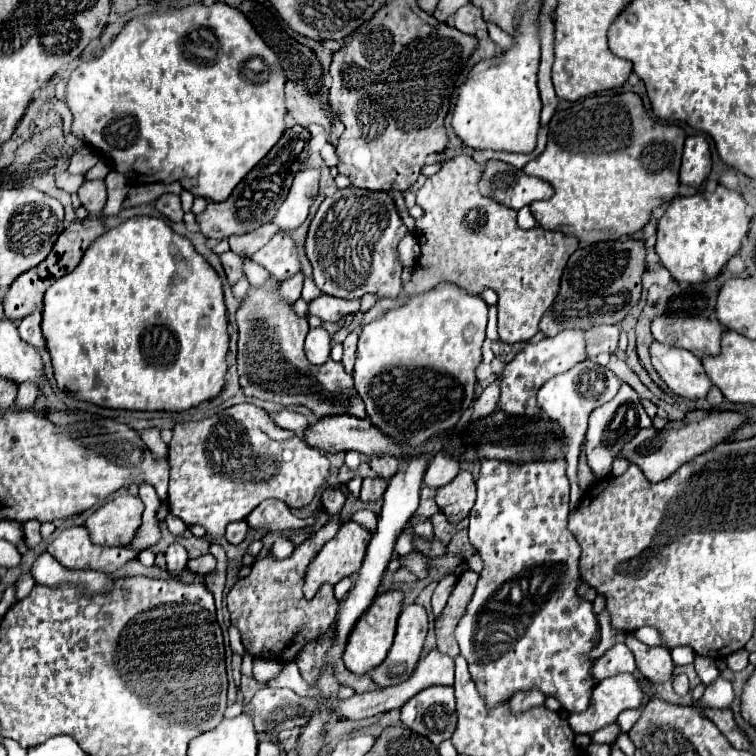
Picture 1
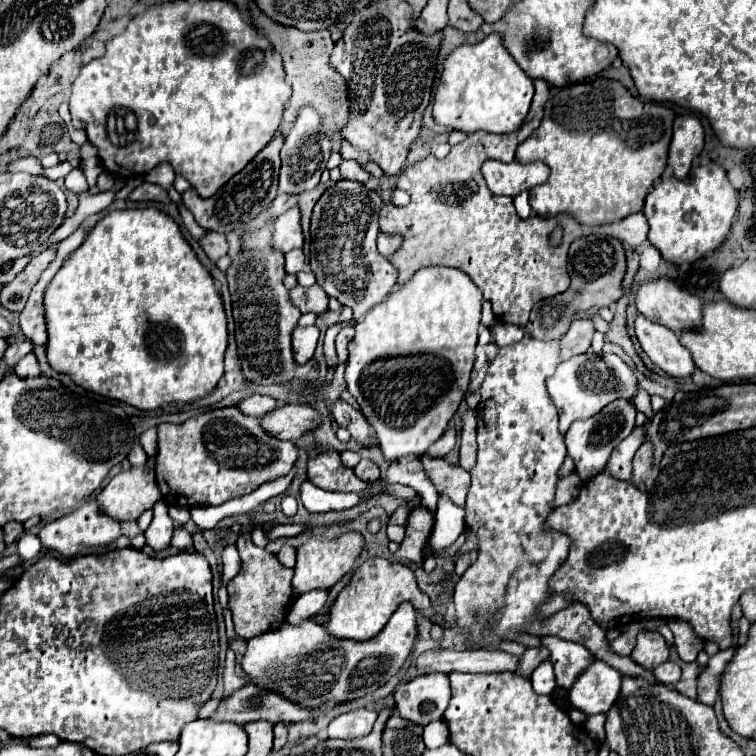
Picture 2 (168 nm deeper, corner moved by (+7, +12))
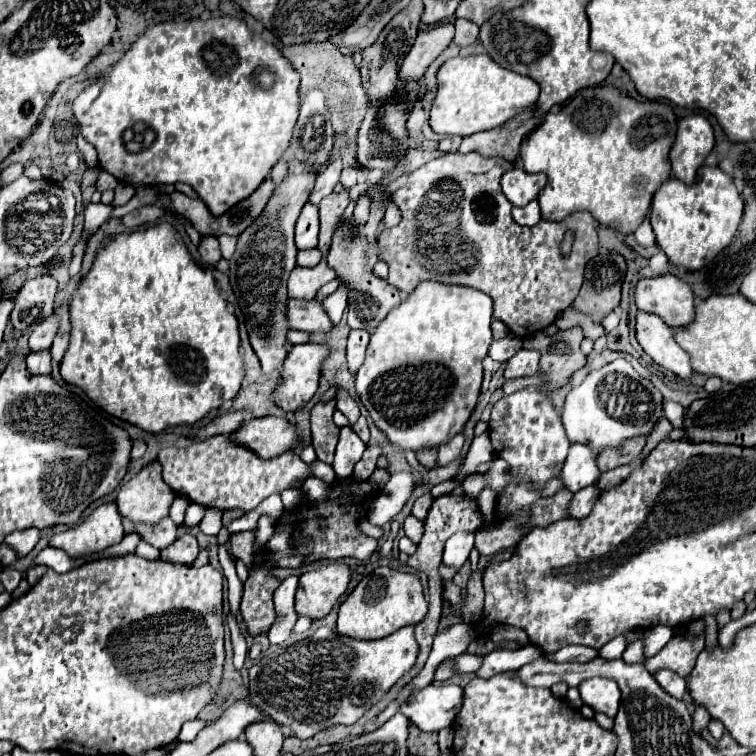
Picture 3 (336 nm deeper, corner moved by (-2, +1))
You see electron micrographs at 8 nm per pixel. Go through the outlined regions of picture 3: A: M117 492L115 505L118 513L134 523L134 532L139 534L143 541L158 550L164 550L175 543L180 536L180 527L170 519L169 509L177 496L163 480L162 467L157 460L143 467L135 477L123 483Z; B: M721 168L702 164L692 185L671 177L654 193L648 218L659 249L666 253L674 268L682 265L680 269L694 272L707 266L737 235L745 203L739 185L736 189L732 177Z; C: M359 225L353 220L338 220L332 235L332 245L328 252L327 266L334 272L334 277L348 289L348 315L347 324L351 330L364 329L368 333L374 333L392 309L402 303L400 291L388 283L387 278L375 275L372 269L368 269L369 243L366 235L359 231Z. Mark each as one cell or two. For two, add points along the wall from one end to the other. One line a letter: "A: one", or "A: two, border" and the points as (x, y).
A: two, border (168, 516), (164, 516), (154, 524), (134, 524)
B: one
C: one

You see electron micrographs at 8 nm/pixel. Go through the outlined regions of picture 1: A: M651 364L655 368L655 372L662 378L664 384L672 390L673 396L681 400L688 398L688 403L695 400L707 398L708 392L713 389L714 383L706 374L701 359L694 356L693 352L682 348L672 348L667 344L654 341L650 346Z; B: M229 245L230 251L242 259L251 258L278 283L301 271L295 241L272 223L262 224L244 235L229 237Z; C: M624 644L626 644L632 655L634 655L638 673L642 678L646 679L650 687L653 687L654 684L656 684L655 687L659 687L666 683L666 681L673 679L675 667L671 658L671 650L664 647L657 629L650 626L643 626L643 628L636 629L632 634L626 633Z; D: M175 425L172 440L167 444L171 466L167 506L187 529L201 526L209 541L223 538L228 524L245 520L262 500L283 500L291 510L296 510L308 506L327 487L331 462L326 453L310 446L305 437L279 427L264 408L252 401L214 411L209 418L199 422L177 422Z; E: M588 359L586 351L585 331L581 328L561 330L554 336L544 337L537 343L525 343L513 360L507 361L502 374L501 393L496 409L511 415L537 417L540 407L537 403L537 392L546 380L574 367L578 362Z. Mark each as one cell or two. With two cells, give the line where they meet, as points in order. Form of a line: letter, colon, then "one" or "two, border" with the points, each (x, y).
A: one
B: two, border (278, 230), (264, 245), (251, 257)
C: two, border (631, 634), (639, 641), (648, 645), (662, 645)
D: one
E: one

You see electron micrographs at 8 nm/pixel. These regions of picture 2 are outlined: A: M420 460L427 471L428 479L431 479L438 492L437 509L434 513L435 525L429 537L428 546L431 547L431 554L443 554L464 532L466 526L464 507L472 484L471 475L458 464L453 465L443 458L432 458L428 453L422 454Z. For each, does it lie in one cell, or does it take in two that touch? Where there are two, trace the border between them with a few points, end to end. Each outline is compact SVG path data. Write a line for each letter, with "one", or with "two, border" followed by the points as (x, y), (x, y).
A: two, border (438, 493), (445, 494), (456, 505), (463, 507)

